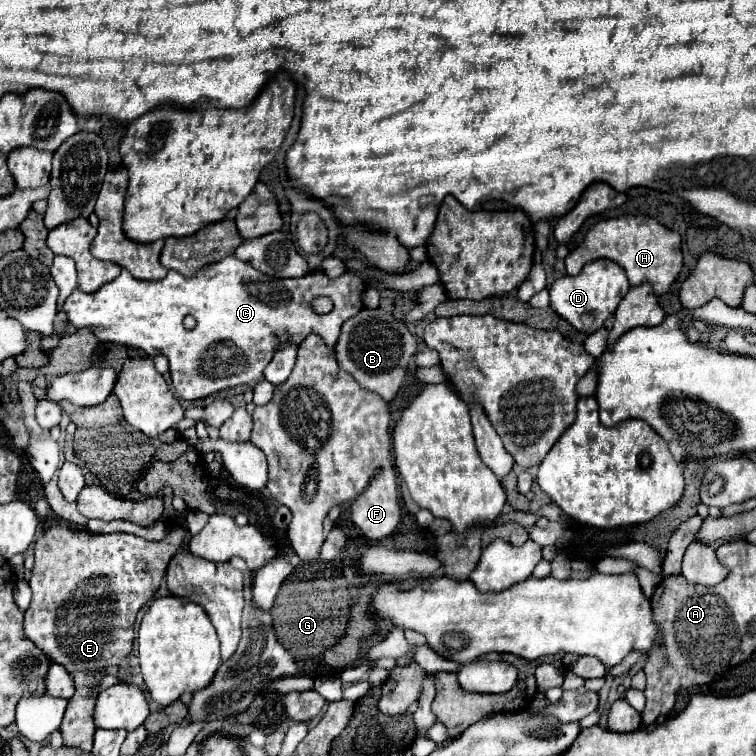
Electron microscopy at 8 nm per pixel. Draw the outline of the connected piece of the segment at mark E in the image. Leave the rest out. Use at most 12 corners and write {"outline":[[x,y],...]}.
{"outline":[[56,526],[24,632],[74,676],[60,726],[92,750],[90,692],[130,654],[186,528],[148,542]]}

